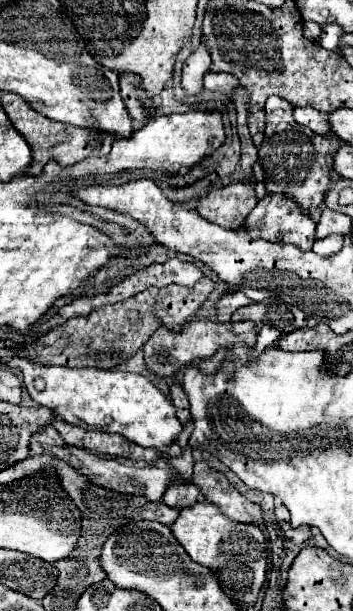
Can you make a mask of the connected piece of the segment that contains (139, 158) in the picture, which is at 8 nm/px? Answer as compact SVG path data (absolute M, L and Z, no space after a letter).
M187 111L187 113L157 115L145 127L135 131L133 137L115 139L109 155L85 157L83 161L61 169L59 175L83 177L83 175L119 173L125 169L157 169L157 171L167 171L171 175L185 175L187 169L195 167L203 157L209 155L211 139L225 139L219 111Z

